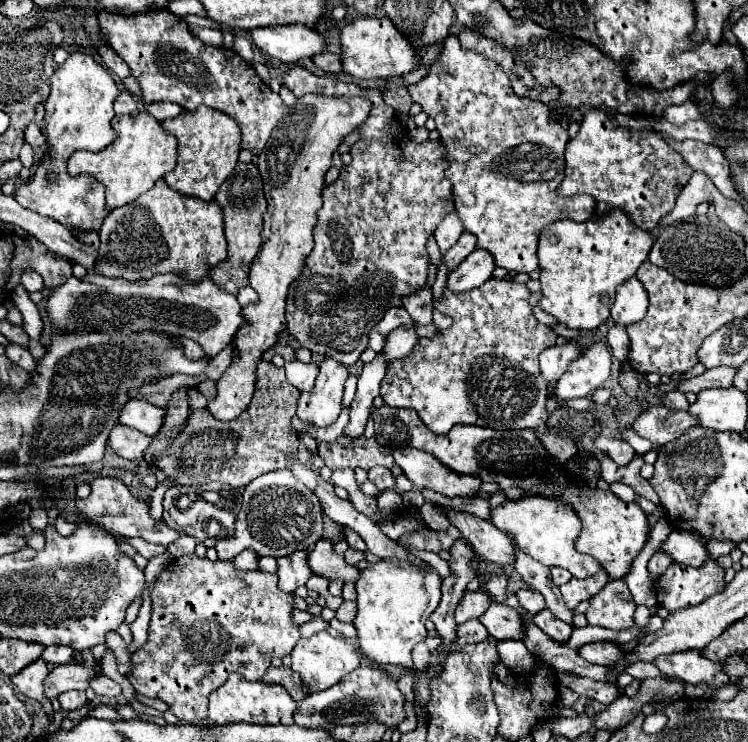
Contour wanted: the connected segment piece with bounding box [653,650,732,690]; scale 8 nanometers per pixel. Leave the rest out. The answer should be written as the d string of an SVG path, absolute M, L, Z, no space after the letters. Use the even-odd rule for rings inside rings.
M686 650L672 655L661 655L653 662L664 674L678 676L688 684L706 684L710 688L728 686L732 678L724 674L724 666L704 658L698 650Z

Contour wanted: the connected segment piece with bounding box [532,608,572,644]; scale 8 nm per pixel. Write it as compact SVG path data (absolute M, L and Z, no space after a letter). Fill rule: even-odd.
M544 608L544 610L542 610L540 614L536 614L532 620L534 620L534 624L536 624L542 632L546 632L552 640L556 640L556 642L560 642L560 644L564 644L564 642L570 640L572 626L566 624L566 622L562 622L560 618L556 618L548 608Z

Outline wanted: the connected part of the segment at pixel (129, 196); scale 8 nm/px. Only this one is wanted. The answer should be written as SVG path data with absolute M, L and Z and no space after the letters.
M138 112L132 116L116 116L112 128L118 132L118 138L100 152L74 152L68 158L68 174L90 174L106 188L106 206L108 212L126 204L136 202L136 198L150 190L164 174L176 166L176 138L164 134L160 122L148 112Z

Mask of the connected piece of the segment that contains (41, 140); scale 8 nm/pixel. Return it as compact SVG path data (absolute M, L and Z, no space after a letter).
M28 126L26 128L26 142L32 146L32 148L42 148L42 146L46 146L46 138L44 138L44 134L40 132L40 128L38 126Z

